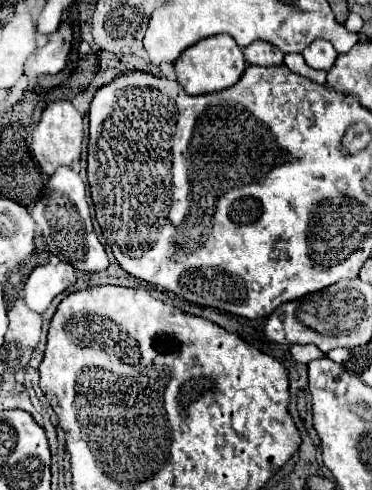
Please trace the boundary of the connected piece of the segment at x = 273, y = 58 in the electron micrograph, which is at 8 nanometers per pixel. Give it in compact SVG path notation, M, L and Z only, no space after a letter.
M254 41L248 47L242 49L244 57L252 65L278 65L284 59L284 53L276 49L276 45L270 45L268 41Z

